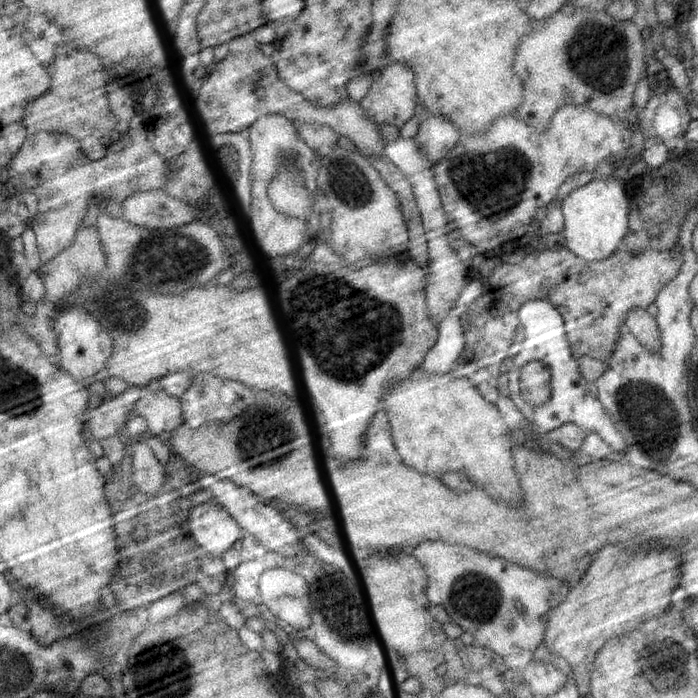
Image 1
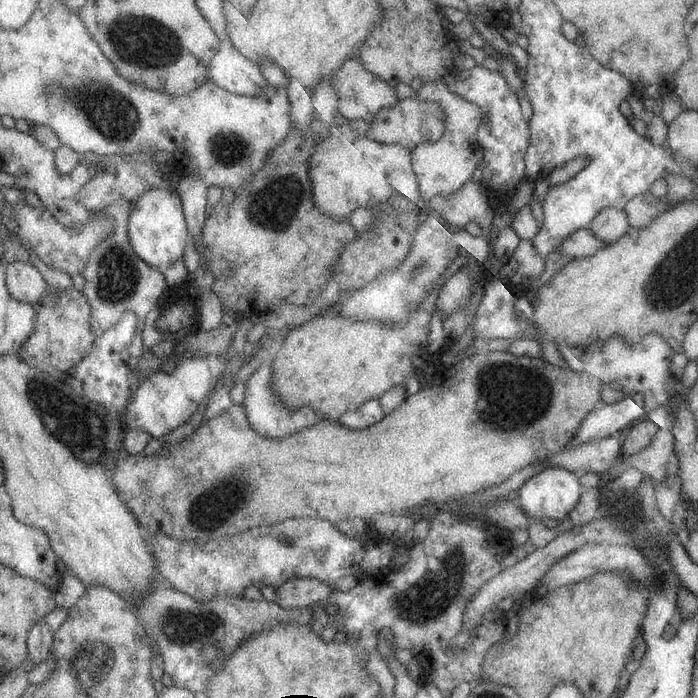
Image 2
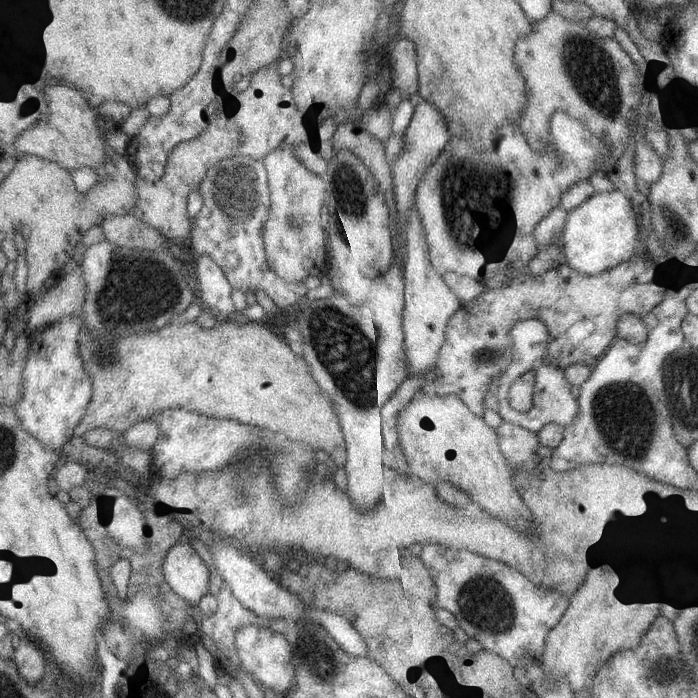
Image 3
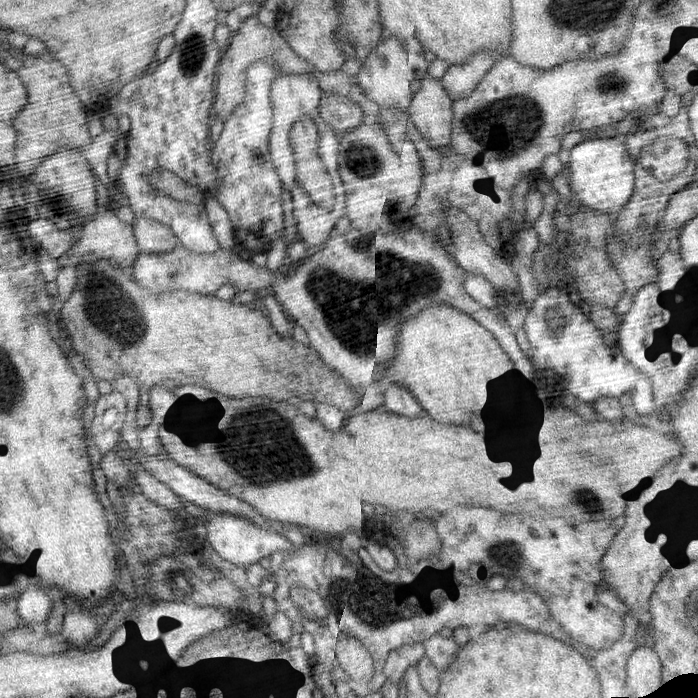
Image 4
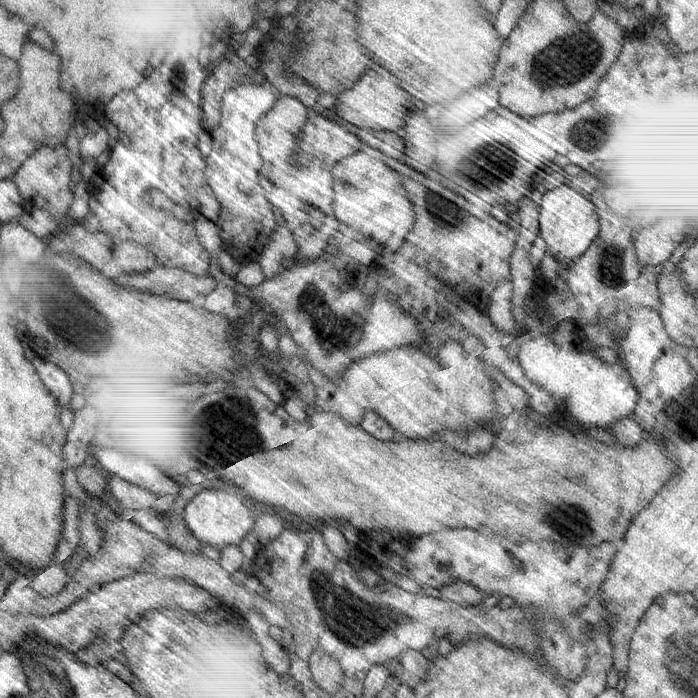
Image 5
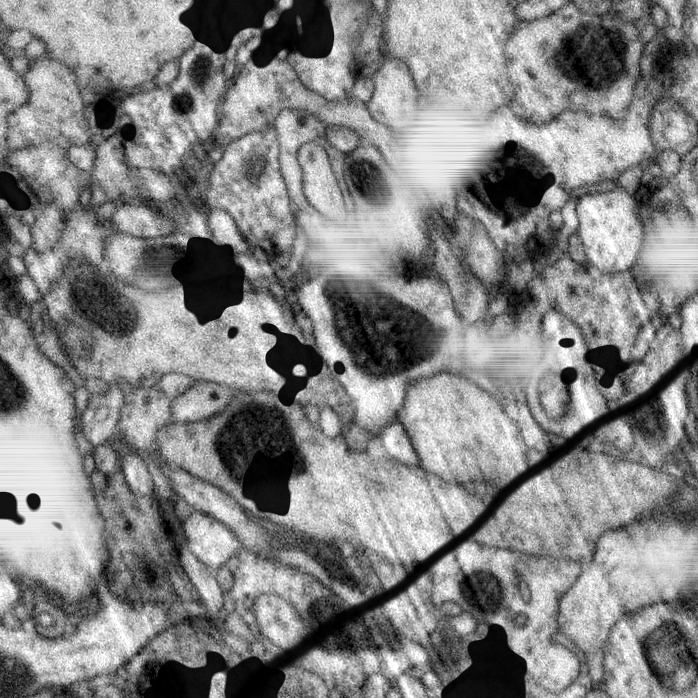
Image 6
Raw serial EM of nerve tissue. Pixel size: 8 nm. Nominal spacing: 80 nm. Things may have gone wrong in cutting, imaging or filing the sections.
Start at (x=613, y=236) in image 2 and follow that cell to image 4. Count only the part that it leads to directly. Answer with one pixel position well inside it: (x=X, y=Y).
(x=150, y=236)

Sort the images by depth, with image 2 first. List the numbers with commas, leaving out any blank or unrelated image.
2, 5, 4, 6, 1, 3

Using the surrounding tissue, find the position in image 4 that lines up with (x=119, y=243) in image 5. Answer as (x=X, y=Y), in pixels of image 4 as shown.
(x=144, y=230)

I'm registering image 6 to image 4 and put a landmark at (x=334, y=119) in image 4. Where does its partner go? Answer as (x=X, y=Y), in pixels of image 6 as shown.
(x=340, y=143)

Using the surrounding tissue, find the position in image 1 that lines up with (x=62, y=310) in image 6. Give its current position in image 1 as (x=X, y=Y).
(x=71, y=310)

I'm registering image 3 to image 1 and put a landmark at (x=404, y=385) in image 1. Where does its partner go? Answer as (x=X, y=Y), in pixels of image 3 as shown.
(x=399, y=395)

